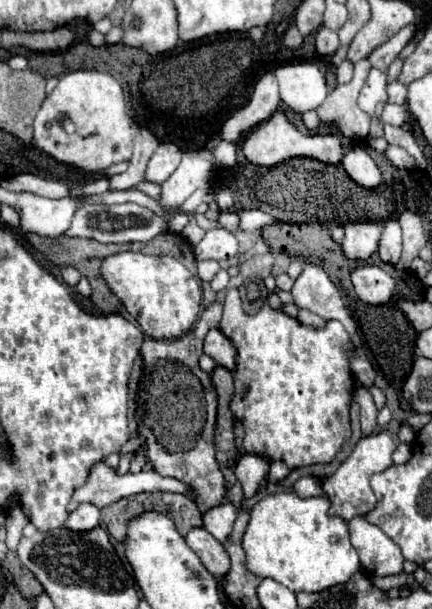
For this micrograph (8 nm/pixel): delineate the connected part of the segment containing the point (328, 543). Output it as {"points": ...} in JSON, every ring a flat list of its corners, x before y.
{"points":[[278,492,262,498,250,510,250,522,244,534,244,550,246,550,246,566,260,578,272,578,292,592,322,592,336,584,346,584,360,568,360,558,354,546,350,544,348,526,342,518,328,514,330,500,326,496,300,498,294,492]]}

